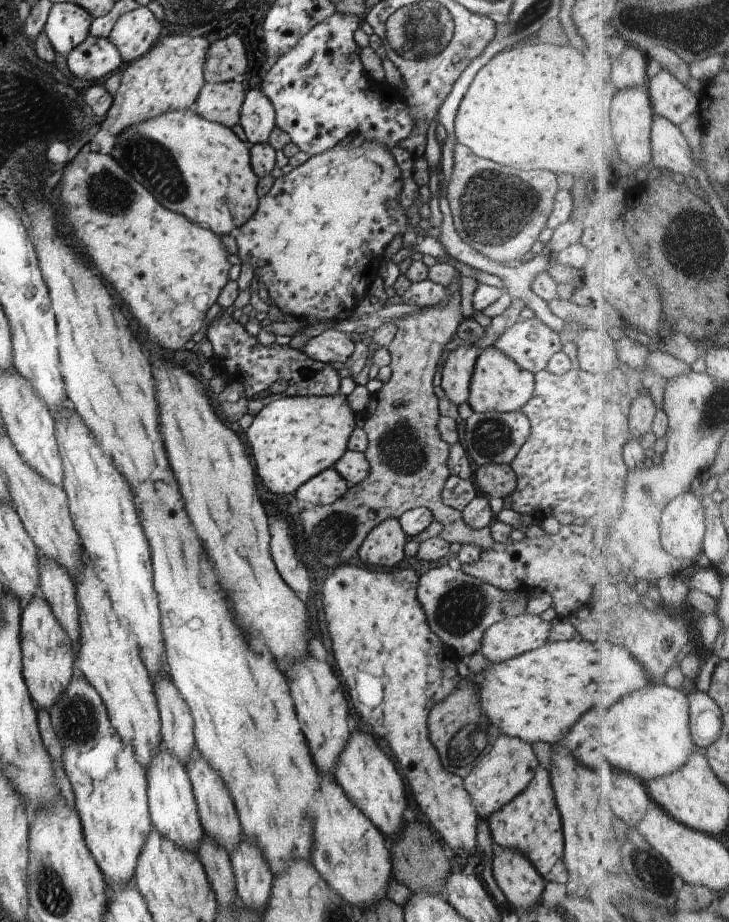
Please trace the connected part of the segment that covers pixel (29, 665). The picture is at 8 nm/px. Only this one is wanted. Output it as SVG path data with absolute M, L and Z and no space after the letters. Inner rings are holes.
M41 593L34 594L32 600L21 610L20 644L22 650L22 676L28 687L33 704L37 708L52 708L54 700L70 684L74 668L75 654L70 636L58 624L54 612Z

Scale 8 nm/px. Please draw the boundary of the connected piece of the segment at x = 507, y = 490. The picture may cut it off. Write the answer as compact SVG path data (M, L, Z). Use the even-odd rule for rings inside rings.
M490 464L475 467L475 486L478 491L491 498L508 497L516 490L517 479L511 464Z

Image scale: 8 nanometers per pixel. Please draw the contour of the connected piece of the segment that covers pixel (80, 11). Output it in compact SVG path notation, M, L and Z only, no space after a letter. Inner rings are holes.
M53 3L45 32L57 54L67 57L90 34L93 16L77 4Z

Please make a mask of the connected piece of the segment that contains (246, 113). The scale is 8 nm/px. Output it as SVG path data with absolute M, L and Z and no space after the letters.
M261 90L245 93L241 106L239 124L250 145L267 142L276 127L275 110Z

